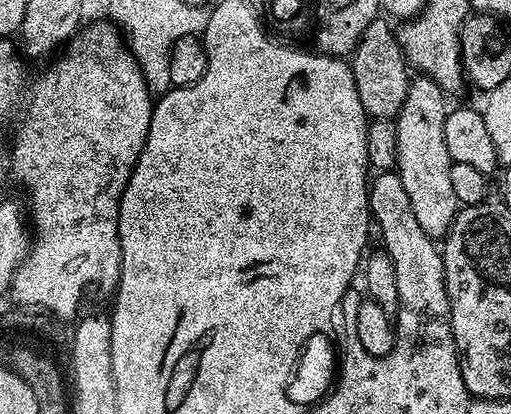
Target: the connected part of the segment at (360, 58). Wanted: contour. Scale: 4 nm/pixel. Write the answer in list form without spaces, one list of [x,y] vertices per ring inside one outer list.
[[[379,17],[371,21],[368,29],[364,29],[362,39],[352,52],[349,60],[350,72],[356,81],[356,93],[360,97],[360,105],[364,105],[370,119],[397,120],[400,109],[404,105],[404,97],[408,97],[411,68],[406,62],[402,46],[398,44],[395,28],[385,23],[385,18]]]

